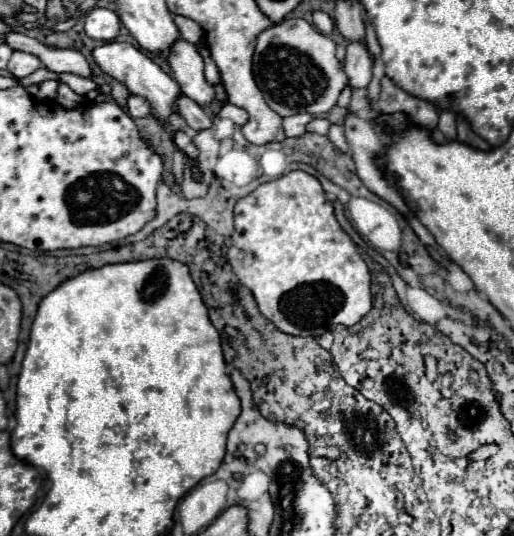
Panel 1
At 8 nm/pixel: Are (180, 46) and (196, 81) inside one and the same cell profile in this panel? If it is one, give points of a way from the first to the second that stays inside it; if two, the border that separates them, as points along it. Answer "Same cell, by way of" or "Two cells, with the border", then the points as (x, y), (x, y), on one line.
Same cell, by way of (191, 64)

